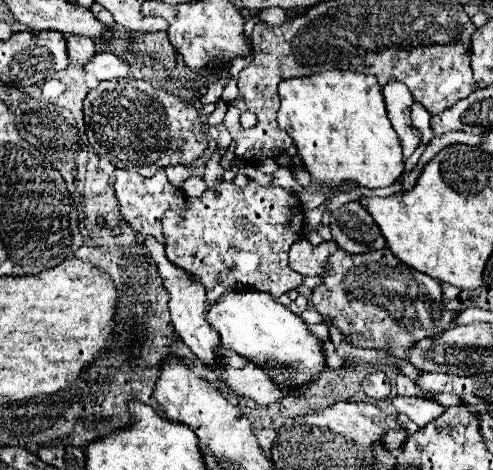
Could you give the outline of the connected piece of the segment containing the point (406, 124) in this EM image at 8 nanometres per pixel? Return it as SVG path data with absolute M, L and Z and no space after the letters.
M389 80L383 86L383 96L385 96L389 120L403 146L403 158L407 160L419 146L419 134L413 128L410 118L411 106L414 103L413 96L408 88L405 88L405 84L401 84L399 80Z

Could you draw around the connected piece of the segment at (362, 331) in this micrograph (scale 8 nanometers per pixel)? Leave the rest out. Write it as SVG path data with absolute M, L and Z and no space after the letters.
M389 248L365 254L335 252L327 258L323 270L323 282L311 290L311 302L323 318L329 318L333 322L333 326L343 334L345 342L355 348L389 348L395 356L405 358L407 346L421 338L433 338L445 332L447 328L451 328L451 322L457 316L445 310L441 302L441 284L397 260Z

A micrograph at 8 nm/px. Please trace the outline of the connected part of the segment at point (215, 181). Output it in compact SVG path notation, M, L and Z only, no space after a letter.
M215 152L213 154L213 158L207 162L207 166L205 166L205 174L203 174L203 180L205 180L205 184L207 184L207 188L215 188L215 186L219 186L221 182L223 182L223 168L221 168L221 164L219 164L219 152Z

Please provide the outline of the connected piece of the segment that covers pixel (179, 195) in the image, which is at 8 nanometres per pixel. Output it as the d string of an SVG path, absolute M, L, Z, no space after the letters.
M159 168L157 174L153 178L143 178L139 174L133 172L125 172L125 170L115 170L115 198L117 198L117 206L119 212L123 216L123 220L137 232L143 234L145 238L155 236L159 242L165 242L163 238L163 230L161 230L161 218L167 210L173 212L183 212L185 210L185 194L179 188L173 188L173 184L169 182L165 168Z

